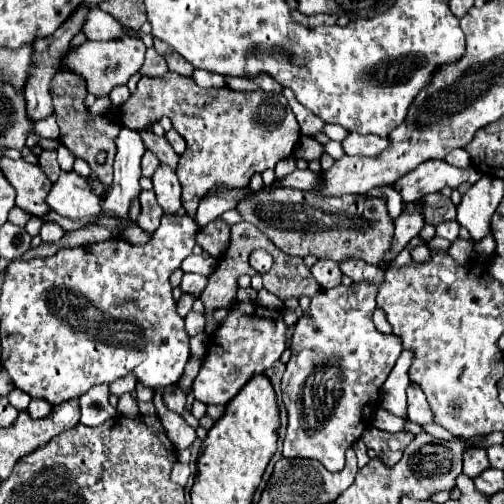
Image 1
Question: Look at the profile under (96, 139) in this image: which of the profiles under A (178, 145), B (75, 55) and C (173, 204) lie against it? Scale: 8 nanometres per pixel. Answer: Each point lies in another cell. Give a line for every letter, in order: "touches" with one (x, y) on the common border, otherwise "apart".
A: apart
B: touches (76, 75)
C: apart

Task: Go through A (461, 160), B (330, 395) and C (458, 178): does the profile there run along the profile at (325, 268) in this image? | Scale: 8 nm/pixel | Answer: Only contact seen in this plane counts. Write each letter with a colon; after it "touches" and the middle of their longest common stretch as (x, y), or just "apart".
A: apart
B: touches (331, 287)
C: apart

